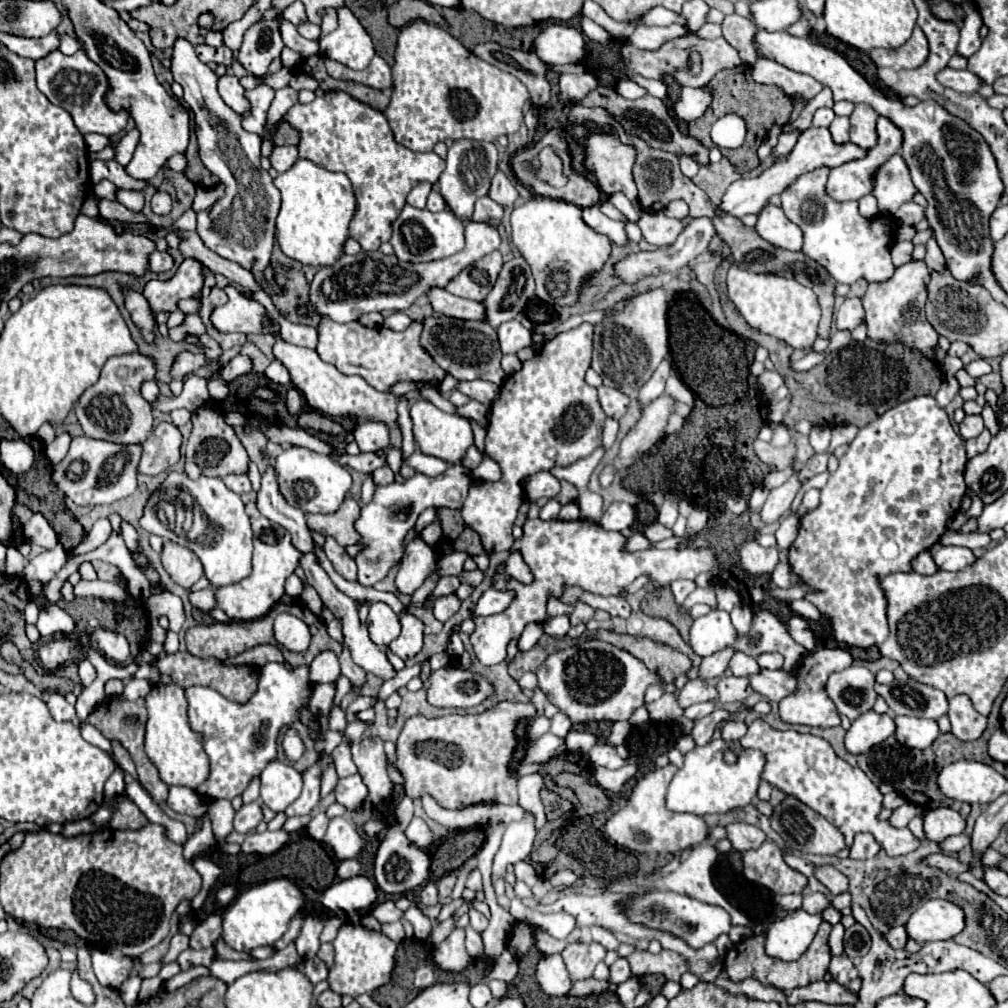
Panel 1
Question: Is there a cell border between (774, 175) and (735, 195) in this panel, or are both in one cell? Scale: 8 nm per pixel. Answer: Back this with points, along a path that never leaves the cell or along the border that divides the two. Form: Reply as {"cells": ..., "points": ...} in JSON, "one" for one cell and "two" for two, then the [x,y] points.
{"cells":"one","points":[[756,189]]}

